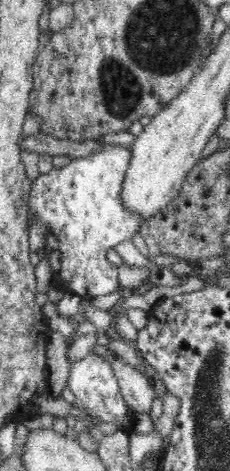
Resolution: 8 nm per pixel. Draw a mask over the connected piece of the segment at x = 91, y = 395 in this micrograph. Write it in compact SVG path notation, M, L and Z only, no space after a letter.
M90 355L80 359L79 362L71 363L67 385L78 399L79 404L86 408L87 413L102 422L114 423L129 433L129 427L135 420L135 412L126 405L118 385L118 379L113 374L113 369L108 362L101 361L100 357Z

